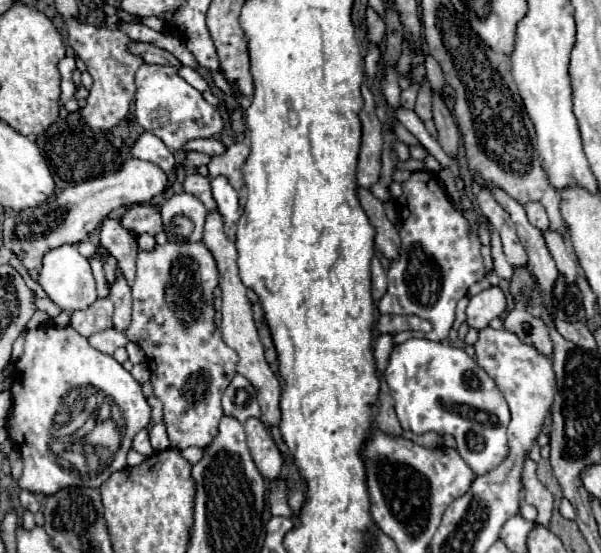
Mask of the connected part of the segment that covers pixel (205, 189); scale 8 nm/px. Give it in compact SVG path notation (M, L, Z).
M189 174L183 182L183 188L187 194L193 194L197 196L207 210L215 210L217 204L213 200L213 194L211 194L211 178L209 176L201 176L201 174Z

